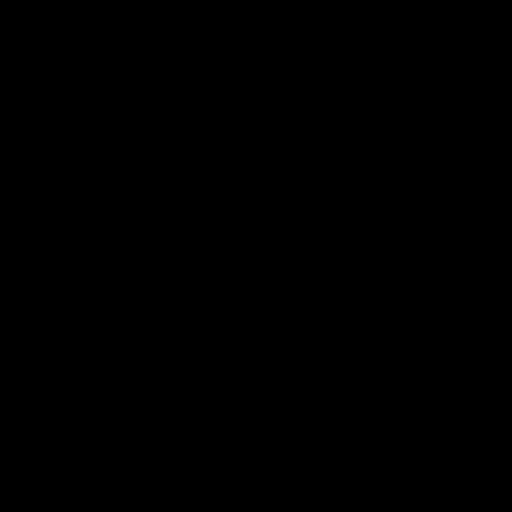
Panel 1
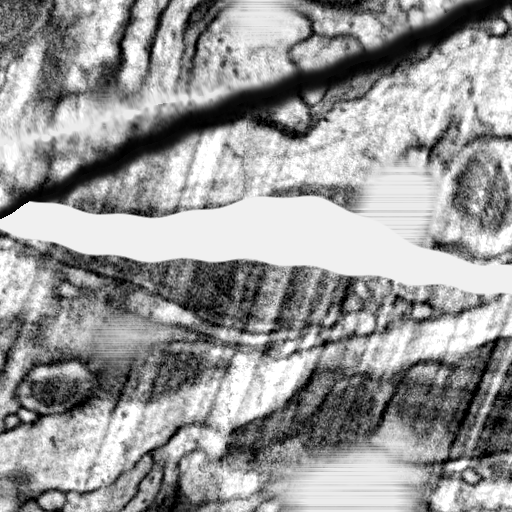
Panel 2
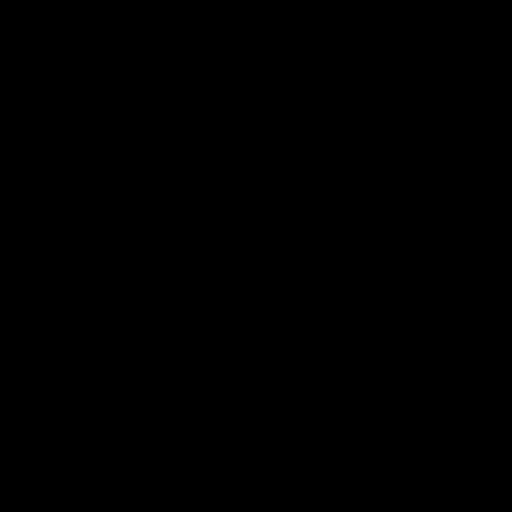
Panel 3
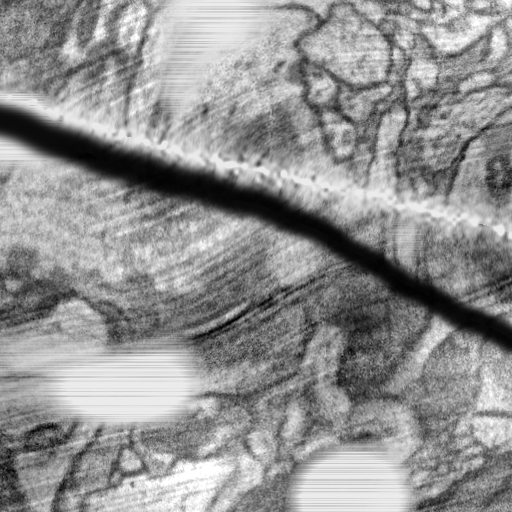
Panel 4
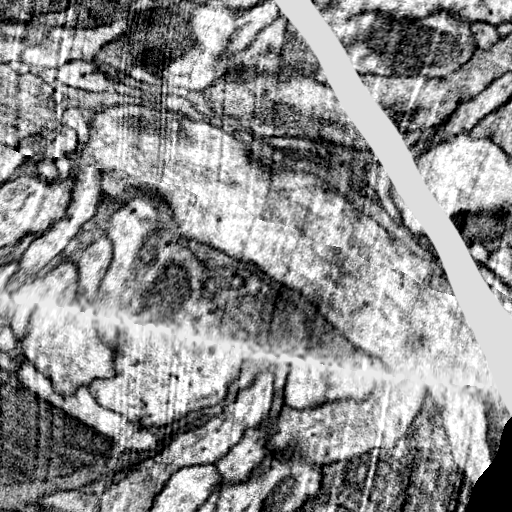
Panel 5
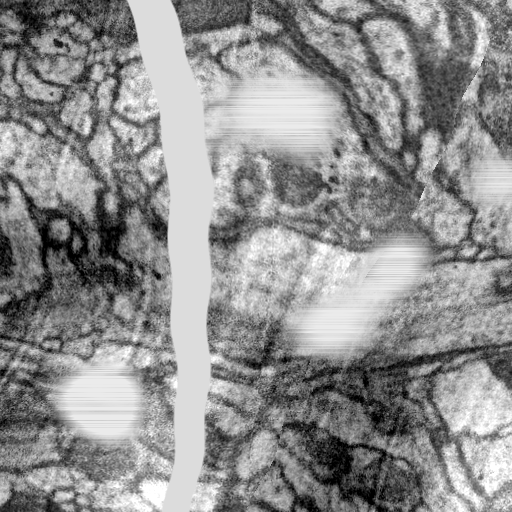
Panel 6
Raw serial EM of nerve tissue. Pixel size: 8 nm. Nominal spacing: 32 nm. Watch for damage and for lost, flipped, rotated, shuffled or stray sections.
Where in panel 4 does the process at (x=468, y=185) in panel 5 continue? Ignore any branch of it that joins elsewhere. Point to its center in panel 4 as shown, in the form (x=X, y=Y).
(x=55, y=344)

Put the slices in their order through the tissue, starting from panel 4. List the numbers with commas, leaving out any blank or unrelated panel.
4, 5, 6, 2

